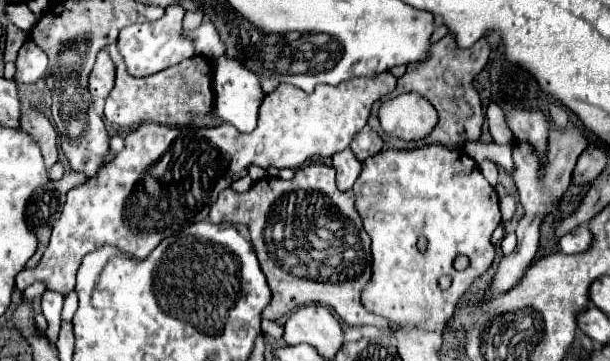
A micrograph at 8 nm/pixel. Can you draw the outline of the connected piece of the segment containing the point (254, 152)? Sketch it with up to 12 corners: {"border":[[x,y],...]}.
{"border":[[388,71],[280,83],[248,135],[138,125],[16,275],[68,295],[104,245],[146,259],[250,165],[344,151]]}

